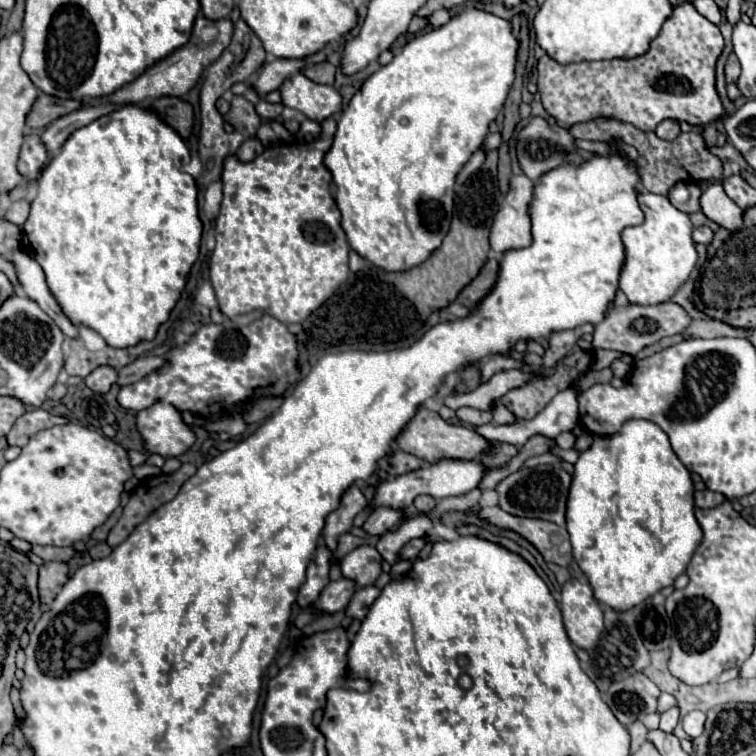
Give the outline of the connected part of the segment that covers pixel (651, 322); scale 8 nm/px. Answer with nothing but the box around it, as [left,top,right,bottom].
[592,296,690,356]

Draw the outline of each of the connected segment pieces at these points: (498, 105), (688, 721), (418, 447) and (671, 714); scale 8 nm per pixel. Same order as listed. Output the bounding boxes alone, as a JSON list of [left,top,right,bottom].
[[324,10,518,272],[682,710,706,738],[396,406,488,462],[660,704,680,732]]

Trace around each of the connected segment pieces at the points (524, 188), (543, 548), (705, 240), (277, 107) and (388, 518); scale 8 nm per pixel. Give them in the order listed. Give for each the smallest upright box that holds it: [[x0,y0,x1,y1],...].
[[490,174,534,254],[478,506,572,566],[692,226,714,244],[256,100,284,120],[364,506,404,536]]

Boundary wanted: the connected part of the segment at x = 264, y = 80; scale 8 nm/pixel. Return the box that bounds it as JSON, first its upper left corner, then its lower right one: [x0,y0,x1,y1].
[254,60,302,94]

